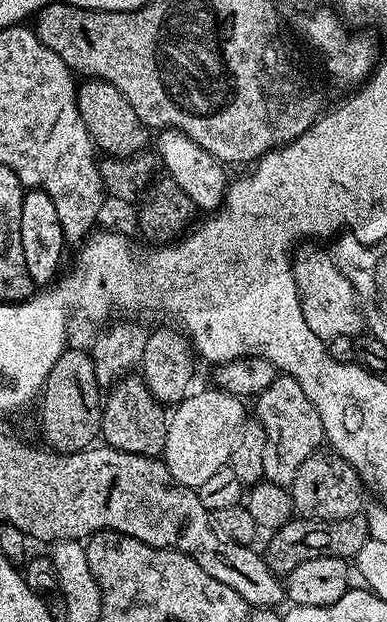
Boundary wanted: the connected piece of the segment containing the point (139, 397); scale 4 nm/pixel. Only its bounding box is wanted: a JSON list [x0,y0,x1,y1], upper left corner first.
[100,373,168,457]

